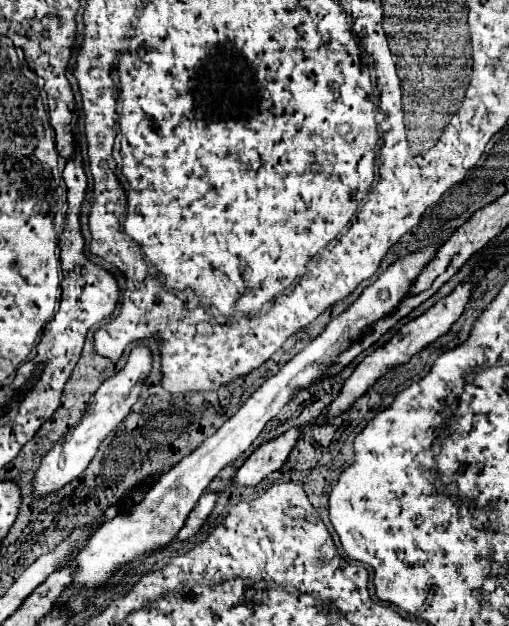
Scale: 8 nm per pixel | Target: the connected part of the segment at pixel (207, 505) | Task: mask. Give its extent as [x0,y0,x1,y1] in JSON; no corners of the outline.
[176,492,220,542]

